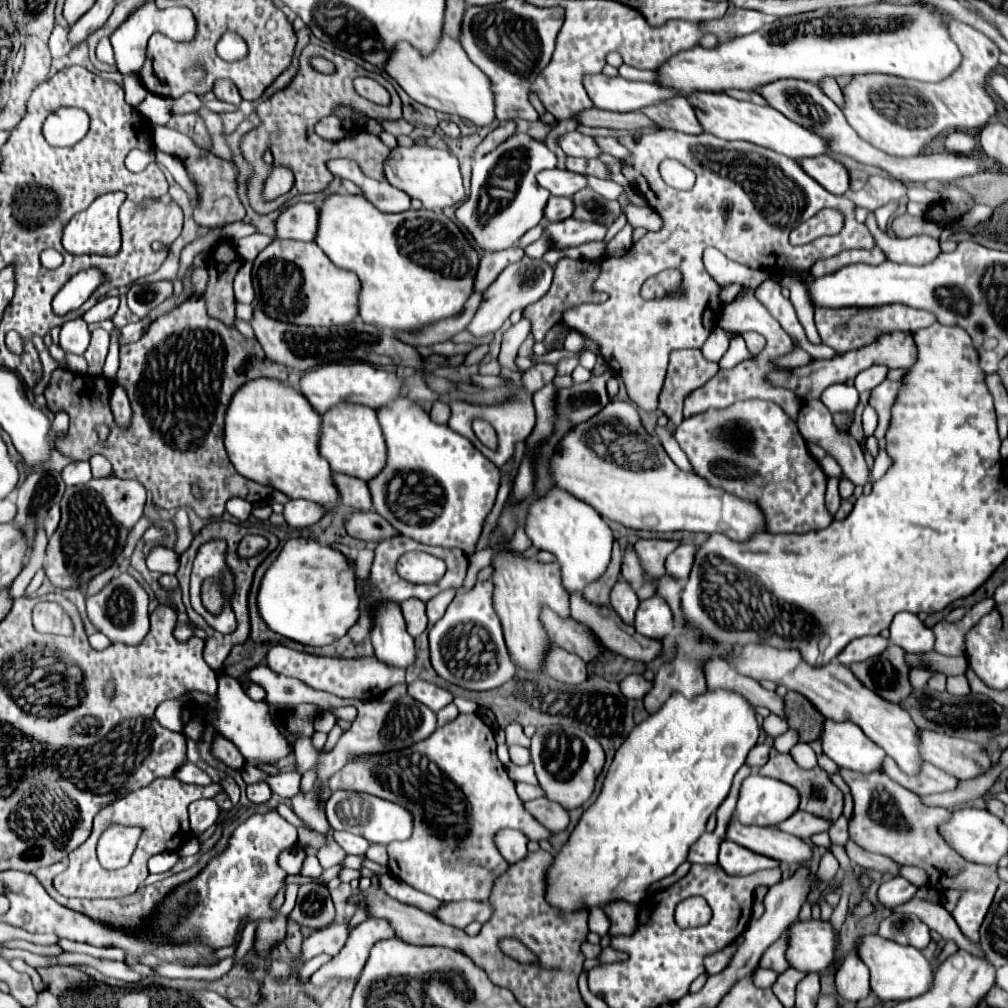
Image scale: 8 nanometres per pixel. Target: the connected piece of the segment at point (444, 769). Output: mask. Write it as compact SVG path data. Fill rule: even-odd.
M461 713L457 719L445 723L443 727L437 727L427 739L413 743L411 747L351 759L329 779L329 787L333 791L345 789L371 793L381 799L399 803L413 813L413 835L407 841L393 841L387 845L389 871L393 877L439 901L487 901L495 877L505 873L505 869L509 867L509 863L499 855L493 843L493 835L499 829L511 827L523 831L531 841L549 839L551 835L525 811L523 801L515 793L515 783L509 779L503 763L497 759L493 729L487 727L477 713Z

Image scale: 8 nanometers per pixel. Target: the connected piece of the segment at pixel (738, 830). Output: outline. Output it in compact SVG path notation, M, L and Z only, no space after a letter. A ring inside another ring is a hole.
M731 819L727 827L727 839L751 849L759 855L777 859L781 863L805 863L811 857L811 845L795 835L783 833L775 827L751 827Z

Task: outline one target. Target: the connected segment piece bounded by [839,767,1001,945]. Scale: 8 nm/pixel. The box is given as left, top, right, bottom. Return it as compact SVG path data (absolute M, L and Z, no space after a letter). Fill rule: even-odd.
M839 767L839 775L849 785L855 803L853 817L849 819L849 839L861 849L887 855L901 865L915 865L925 869L929 873L931 887L939 891L961 889L963 895L953 911L953 919L957 921L961 933L965 933L971 943L979 945L979 927L987 915L1001 879L997 877L995 867L961 859L961 855L957 855L957 851L953 851L941 839L937 827L945 823L945 819L949 819L951 809L927 807L925 803L921 803L919 795L895 783L883 771L859 773Z

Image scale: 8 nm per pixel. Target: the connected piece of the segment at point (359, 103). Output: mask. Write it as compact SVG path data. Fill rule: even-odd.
M317 49L317 51L303 51L301 53L303 59L301 59L301 67L299 67L299 73L295 75L293 83L287 85L283 91L275 93L275 97L269 97L267 103L263 105L269 105L269 109L261 111L261 107L257 109L257 115L261 117L261 125L257 129L253 129L251 133L247 133L243 137L243 143L241 143L241 149L243 149L243 155L251 161L253 169L255 169L255 175L249 183L249 201L251 201L251 207L257 211L257 213L269 213L269 211L275 211L279 209L285 201L289 201L291 197L295 195L301 195L301 193L317 193L321 189L325 189L333 175L329 175L329 169L325 167L325 161L327 159L335 159L335 157L351 157L351 159L367 159L367 161L383 161L387 155L389 155L389 147L385 147L377 137L371 137L371 135L359 135L359 137L353 137L353 139L345 139L345 141L325 141L321 139L319 135L315 135L313 127L319 119L327 117L327 115L333 115L333 109L337 105L347 105L347 107L353 107L361 113L367 113L369 117L375 117L375 119L399 119L401 117L401 99L397 95L397 91L393 89L393 85L381 77L379 73L371 73L363 67L359 67L355 61L349 61L341 55L335 55L327 49ZM311 55L321 55L321 57L327 57L329 61L333 61L337 65L337 73L333 75L321 75L317 71L313 71L309 67L309 57ZM355 77L371 77L375 81L379 81L391 95L391 103L387 107L381 107L381 105L375 105L371 101L367 101L365 97L361 97L355 87L353 87L353 79ZM265 149L271 149L273 153L273 163L275 167L287 167L293 171L293 177L295 177L295 183L291 187L289 193L273 199L273 201L265 201L263 199L263 185L265 185L265 179L269 177L269 173L273 171L273 165L267 165L263 163L263 153Z

